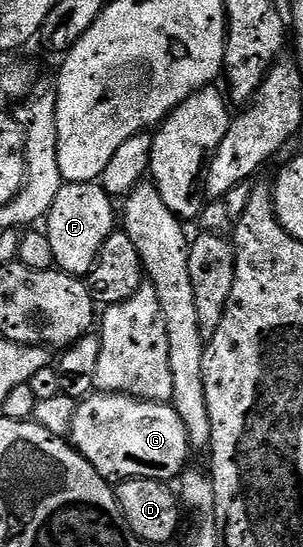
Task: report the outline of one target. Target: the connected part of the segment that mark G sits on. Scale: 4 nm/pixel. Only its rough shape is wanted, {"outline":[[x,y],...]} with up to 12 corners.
{"outline":[[95,391],[69,440],[111,483],[174,482],[193,453],[166,401]]}

